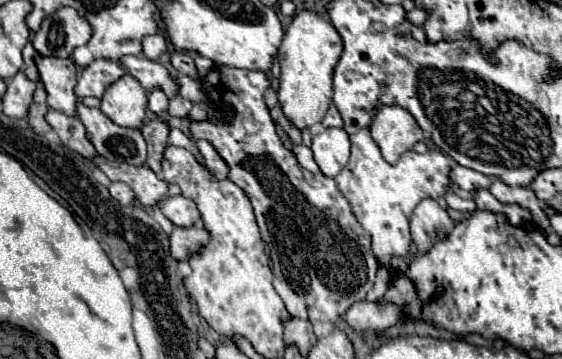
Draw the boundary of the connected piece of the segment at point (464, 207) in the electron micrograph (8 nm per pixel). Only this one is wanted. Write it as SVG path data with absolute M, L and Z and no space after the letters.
M447 192L444 198L447 201L447 206L451 207L452 209L470 213L477 209L477 205L474 200L462 199L452 192Z

